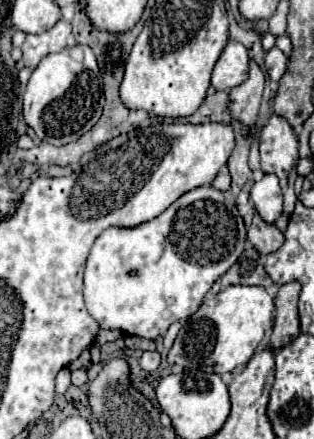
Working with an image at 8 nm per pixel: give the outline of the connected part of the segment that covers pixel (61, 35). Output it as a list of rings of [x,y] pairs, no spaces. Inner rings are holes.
[[[59,19],[53,29],[39,33],[39,35],[27,35],[25,43],[21,45],[23,51],[23,63],[29,69],[35,69],[35,65],[47,55],[57,53],[67,47],[67,39],[71,35],[71,23],[65,19]]]

